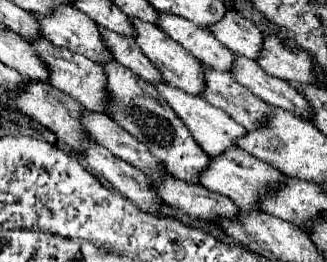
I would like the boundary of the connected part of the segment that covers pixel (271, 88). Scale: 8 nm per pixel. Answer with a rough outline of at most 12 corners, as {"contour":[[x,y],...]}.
{"contour":[[233,53],[231,75],[265,103],[309,117],[307,101],[287,81]]}

